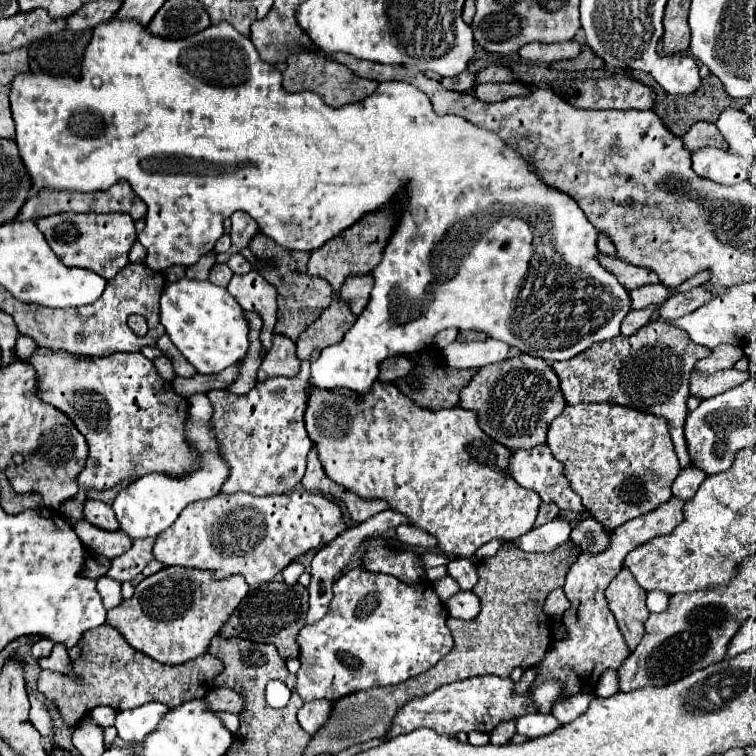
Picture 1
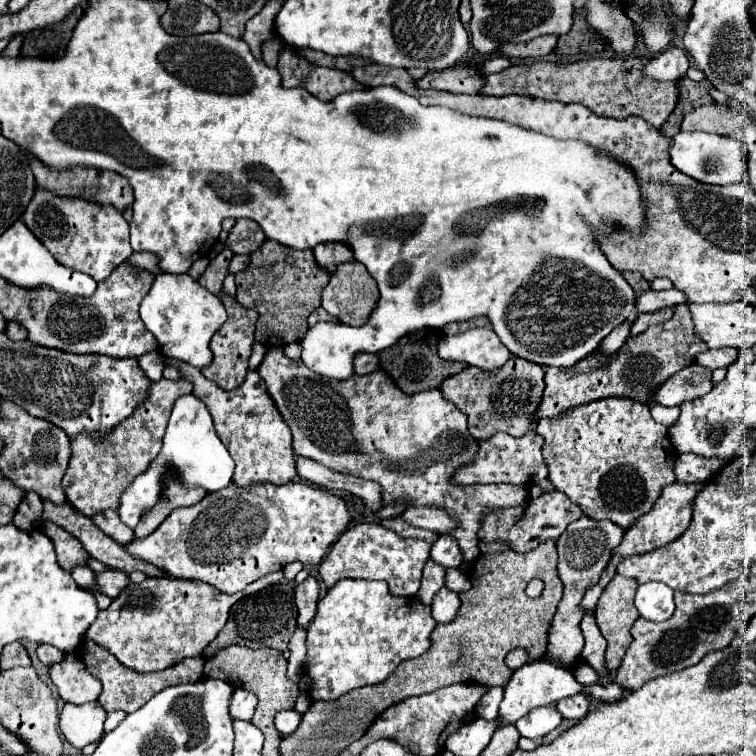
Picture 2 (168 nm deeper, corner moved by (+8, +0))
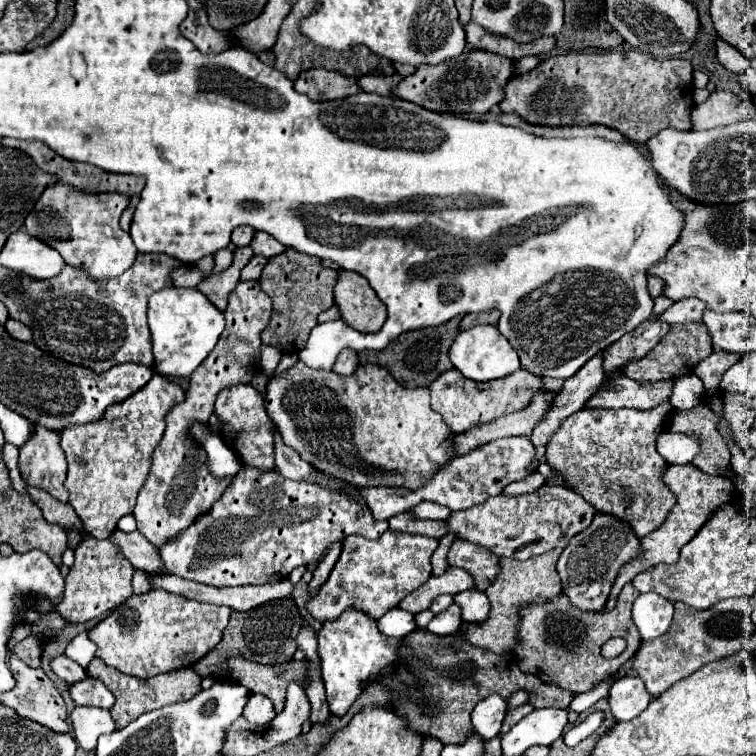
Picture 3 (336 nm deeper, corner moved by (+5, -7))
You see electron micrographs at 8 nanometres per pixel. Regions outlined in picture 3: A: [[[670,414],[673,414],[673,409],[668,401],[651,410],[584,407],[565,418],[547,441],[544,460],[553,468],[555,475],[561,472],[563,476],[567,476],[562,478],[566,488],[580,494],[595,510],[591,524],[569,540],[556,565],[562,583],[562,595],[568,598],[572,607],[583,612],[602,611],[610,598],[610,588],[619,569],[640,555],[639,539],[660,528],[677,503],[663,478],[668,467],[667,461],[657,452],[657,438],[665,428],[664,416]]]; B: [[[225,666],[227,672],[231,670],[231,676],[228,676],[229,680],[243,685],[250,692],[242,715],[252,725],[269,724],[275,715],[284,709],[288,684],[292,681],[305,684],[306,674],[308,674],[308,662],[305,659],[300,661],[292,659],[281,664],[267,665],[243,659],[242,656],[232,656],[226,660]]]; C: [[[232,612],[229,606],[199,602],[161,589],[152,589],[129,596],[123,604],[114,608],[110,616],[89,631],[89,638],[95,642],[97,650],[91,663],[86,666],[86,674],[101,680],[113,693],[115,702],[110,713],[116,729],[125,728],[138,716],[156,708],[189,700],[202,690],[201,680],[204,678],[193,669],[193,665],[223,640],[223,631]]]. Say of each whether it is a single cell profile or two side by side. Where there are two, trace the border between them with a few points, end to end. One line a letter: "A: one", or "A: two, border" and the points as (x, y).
A: two, border (595, 513), (607, 513), (622, 519), (632, 529), (638, 539)
B: two, border (250, 693), (262, 693), (272, 704), (275, 714)
C: two, border (95, 657), (97, 656), (108, 665), (124, 673), (144, 678), (179, 667), (192, 667)

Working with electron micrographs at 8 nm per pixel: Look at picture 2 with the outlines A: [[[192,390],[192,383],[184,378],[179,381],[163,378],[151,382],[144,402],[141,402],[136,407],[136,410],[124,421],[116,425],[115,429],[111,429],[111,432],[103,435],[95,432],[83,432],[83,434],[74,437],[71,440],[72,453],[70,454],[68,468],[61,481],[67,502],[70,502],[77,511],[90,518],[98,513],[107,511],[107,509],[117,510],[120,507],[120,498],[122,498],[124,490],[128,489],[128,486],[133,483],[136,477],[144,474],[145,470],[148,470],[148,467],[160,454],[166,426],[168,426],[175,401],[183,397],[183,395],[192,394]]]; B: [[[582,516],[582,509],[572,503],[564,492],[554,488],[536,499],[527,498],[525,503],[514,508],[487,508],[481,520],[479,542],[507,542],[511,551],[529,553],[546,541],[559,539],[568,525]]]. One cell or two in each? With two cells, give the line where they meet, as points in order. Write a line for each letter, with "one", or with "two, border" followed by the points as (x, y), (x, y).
A: one
B: one

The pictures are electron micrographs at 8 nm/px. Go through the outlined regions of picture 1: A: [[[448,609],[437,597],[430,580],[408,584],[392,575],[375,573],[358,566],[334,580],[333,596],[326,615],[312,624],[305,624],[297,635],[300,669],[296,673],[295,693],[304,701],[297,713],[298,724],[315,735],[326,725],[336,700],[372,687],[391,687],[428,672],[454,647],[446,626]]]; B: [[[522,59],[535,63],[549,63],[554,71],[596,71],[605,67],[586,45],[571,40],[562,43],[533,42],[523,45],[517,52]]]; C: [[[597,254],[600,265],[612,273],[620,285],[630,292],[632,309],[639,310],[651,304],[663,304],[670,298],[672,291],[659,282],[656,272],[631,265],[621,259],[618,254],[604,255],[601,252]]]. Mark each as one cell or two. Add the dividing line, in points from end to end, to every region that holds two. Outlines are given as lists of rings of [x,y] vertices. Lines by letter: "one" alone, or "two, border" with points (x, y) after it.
A: two, border (335, 700), (315, 699), (304, 702)
B: two, border (583, 46), (574, 58), (554, 61), (550, 64)
C: two, border (658, 282), (642, 284), (628, 291)

